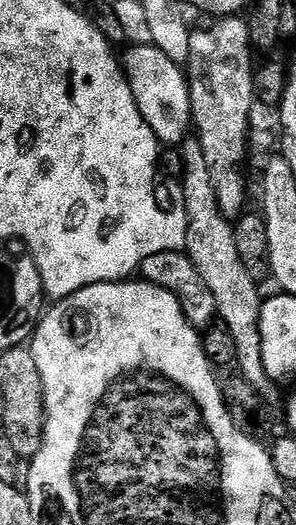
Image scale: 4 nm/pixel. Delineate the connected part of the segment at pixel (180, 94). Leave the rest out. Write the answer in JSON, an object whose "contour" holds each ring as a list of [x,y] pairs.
{"contour":[[[152,44],[130,45],[125,52],[125,58],[123,54],[125,78],[129,81],[129,87],[135,96],[135,104],[139,104],[143,120],[147,120],[151,132],[155,132],[158,143],[169,148],[180,147],[181,143],[190,137],[193,126],[193,109],[186,71],[176,66],[166,54],[159,52],[159,48]]]}

